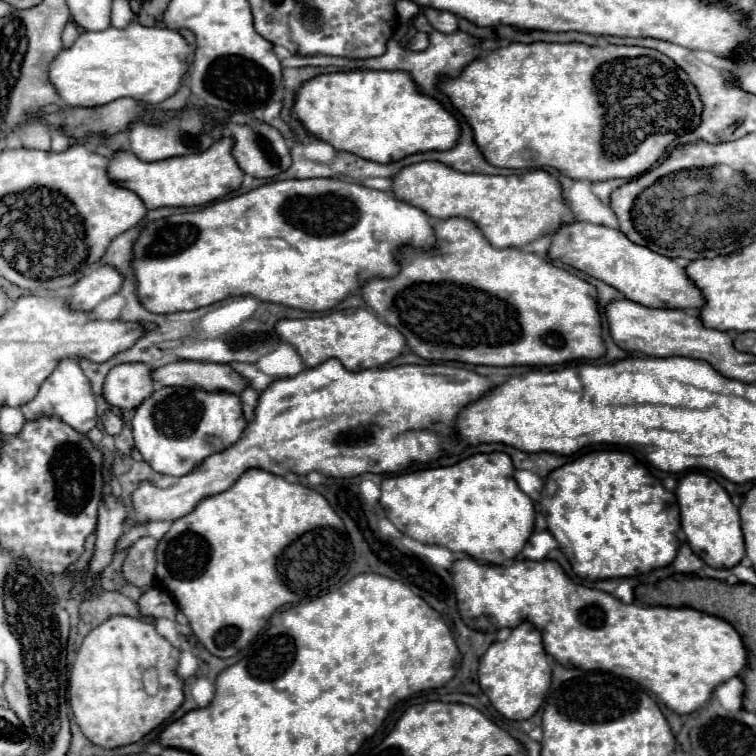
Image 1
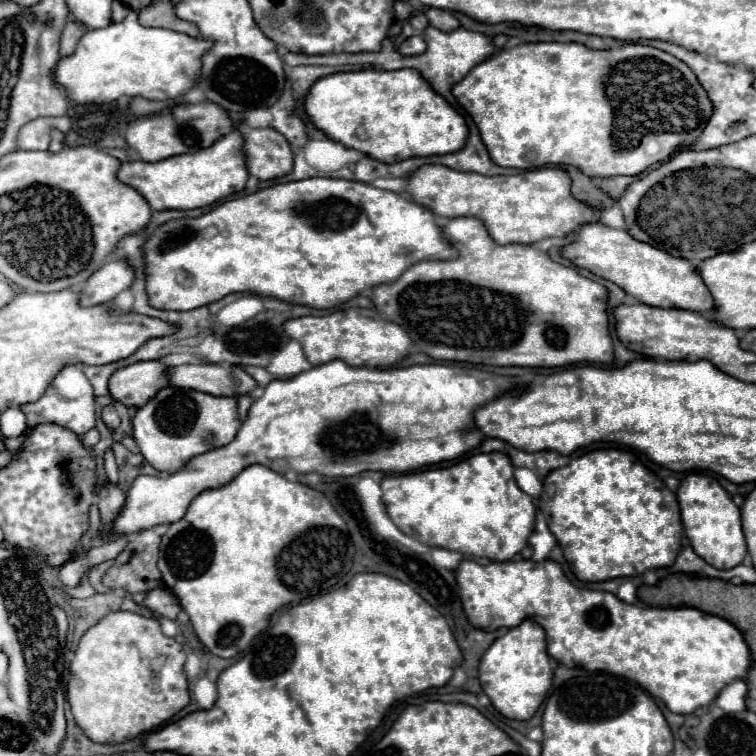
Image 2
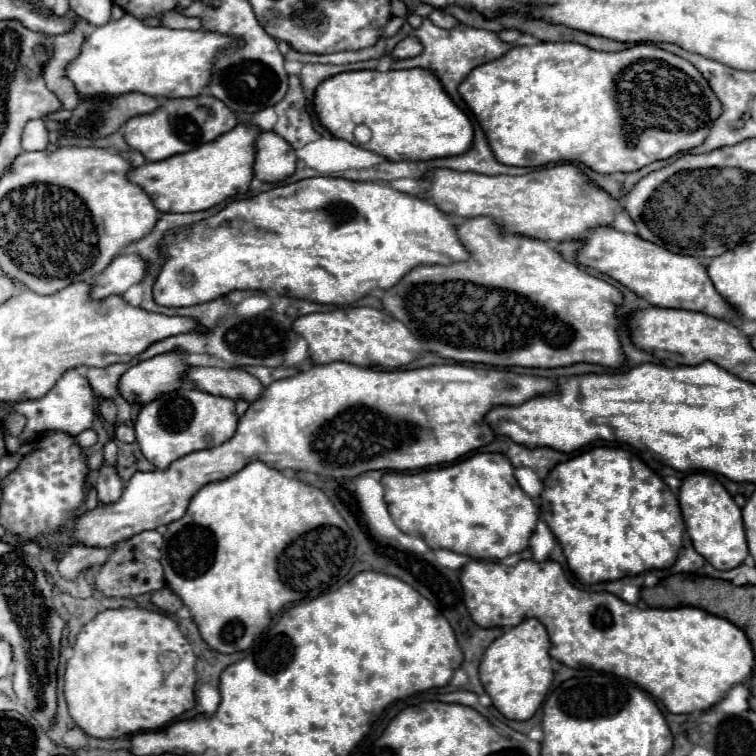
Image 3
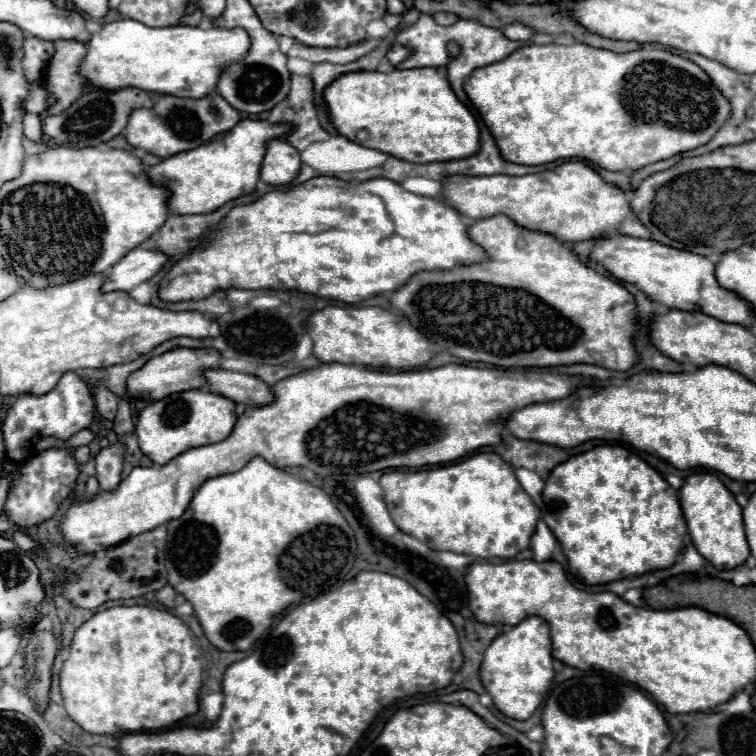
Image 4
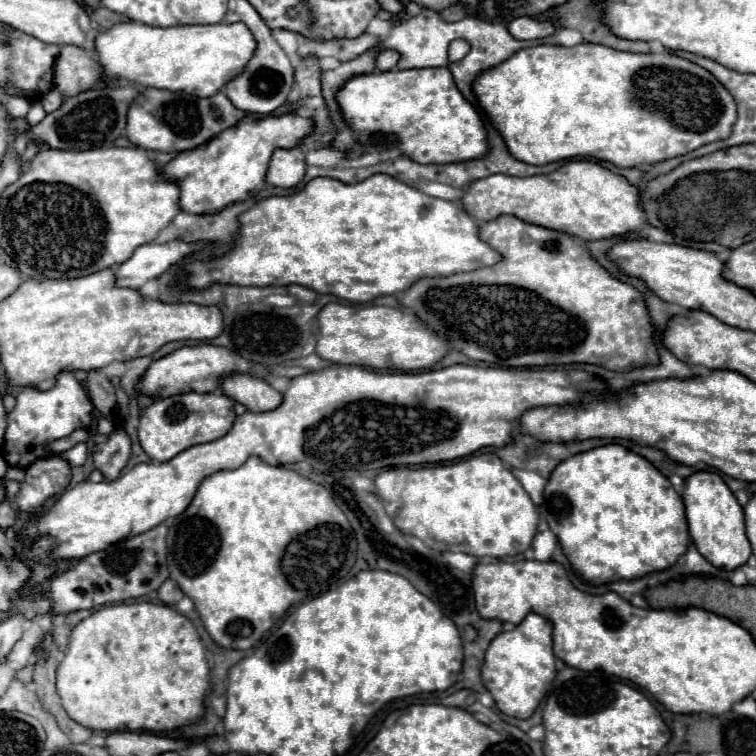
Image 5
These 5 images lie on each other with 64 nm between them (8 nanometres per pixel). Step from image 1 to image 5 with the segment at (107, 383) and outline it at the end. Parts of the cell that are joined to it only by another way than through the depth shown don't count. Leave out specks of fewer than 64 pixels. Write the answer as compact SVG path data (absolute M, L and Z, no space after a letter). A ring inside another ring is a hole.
M212 344L184 346L168 356L152 360L152 364L146 368L142 378L136 382L136 390L152 398L168 398L184 392L214 392L224 376L234 372L248 372L248 368L250 364L244 358L236 356L234 352L228 352L228 348L220 348Z

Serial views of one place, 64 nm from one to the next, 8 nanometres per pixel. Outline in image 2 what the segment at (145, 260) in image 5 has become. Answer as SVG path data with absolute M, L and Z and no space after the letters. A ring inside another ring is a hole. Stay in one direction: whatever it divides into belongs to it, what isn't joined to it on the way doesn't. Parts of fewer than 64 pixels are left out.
M108 260L80 288L80 306L106 304L134 280L134 270L124 260Z

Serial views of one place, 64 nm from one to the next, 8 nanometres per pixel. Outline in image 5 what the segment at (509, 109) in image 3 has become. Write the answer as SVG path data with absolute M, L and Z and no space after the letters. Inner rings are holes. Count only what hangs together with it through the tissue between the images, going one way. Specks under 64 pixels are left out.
M540 44L540 46L530 46L530 48L522 48L518 50L514 56L510 56L508 60L504 60L502 64L480 72L474 82L472 82L472 90L478 98L480 108L486 112L486 116L490 118L492 126L500 132L502 140L506 142L508 152L526 164L550 164L550 162L558 162L558 160L568 160L568 158L594 158L594 160L602 160L602 162L610 162L616 168L644 168L648 164L654 162L662 162L674 156L684 156L704 144L710 144L714 140L720 140L724 136L728 136L734 120L736 120L736 104L730 96L730 92L704 68L700 68L698 64L684 60L672 52L664 52L664 54L632 54L632 52L618 52L614 48L608 46L600 46L600 44L576 44L576 46L550 46L550 44Z

